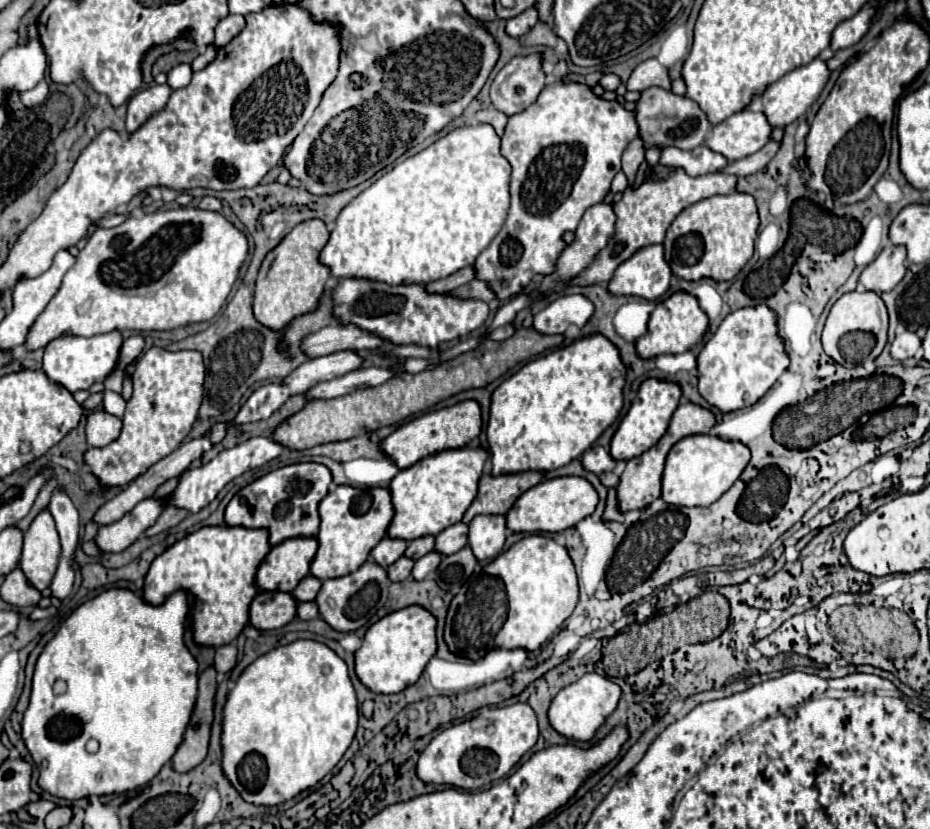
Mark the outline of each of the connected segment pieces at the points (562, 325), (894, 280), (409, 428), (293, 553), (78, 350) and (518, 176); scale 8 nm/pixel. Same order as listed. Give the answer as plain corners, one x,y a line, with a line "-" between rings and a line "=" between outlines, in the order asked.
560,295
534,315
534,329
542,335
562,335
568,325
584,327
594,305
584,295
=
890,245
880,251
880,255
862,271
860,283
868,291
884,293
894,289
906,275
906,247
=
474,399
460,401
452,407
444,407
432,413
424,413
420,417
414,417
412,421
400,425
392,435
388,435
382,441
382,451
398,463
400,469
412,467
420,459
438,453
442,449
460,449
466,447
474,437
478,437
482,431
482,411
480,405
=
292,537
272,547
256,573
256,585
262,591
294,591
310,573
318,541
314,537
=
110,331
104,335
96,335
96,337
64,335
64,337
46,345
42,369
50,381
66,387
70,393
78,391
78,389
90,389
94,383
104,381
112,373
116,359
118,359
120,345
122,345
120,331
=
556,81
546,85
528,109
508,119
502,135
502,155
512,165
510,211
500,233
474,261
476,277
488,281
500,301
522,293
536,273
548,275
554,271
554,261
566,247
562,235
574,231
582,213
610,193
610,183
620,171
620,157
636,135
638,121
634,121
634,111
626,111
620,103
598,97
588,85
576,81

